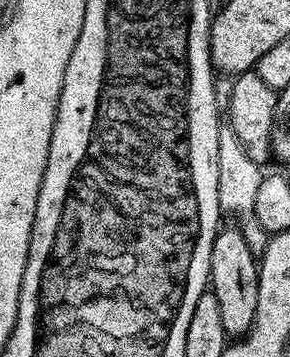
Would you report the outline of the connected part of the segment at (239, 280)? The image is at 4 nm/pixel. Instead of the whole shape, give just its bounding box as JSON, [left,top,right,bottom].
[209,225,259,340]

